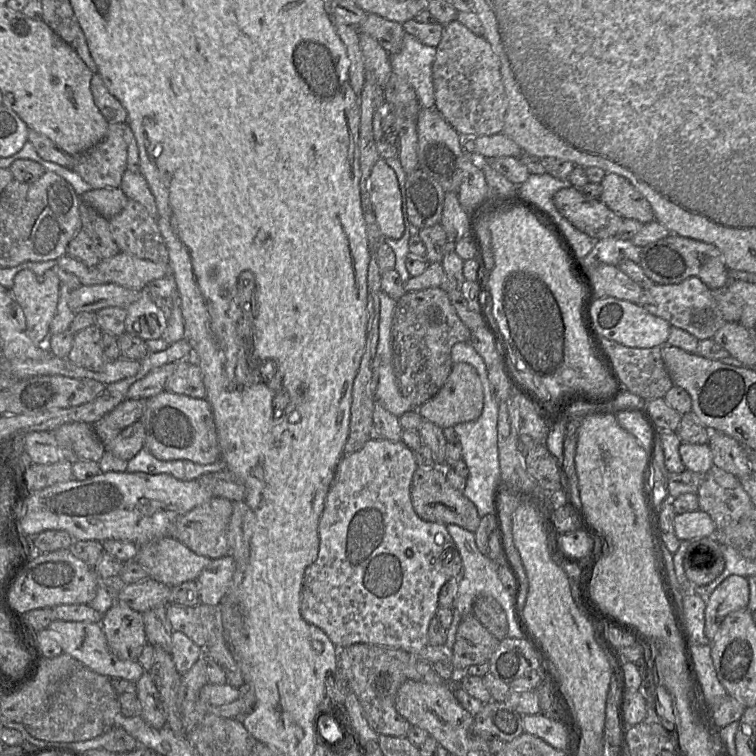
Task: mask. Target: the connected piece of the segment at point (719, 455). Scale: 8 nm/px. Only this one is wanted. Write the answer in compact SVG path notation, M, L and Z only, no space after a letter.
M711 431L708 445L714 466L737 478L747 478L754 474L746 455L746 448L733 437L719 431Z

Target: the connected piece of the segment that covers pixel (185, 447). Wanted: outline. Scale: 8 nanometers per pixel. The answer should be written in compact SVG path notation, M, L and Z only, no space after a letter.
M164 390L145 401L139 420L145 428L144 446L159 460L212 464L221 459L213 412L205 398Z

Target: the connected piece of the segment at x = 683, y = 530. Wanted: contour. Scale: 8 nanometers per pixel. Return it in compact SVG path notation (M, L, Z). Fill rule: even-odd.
M702 510L676 514L673 522L676 537L682 540L714 536L716 526L709 514Z

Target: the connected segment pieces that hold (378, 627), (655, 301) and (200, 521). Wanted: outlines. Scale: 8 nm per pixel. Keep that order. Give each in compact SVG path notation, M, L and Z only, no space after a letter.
M369 439L358 451L343 455L337 465L319 521L318 555L316 560L305 570L301 601L302 618L321 629L335 647L348 647L362 643L399 648L412 655L419 655L429 645L428 627L439 607L440 589L452 576L459 573L462 561L460 561L456 546L446 529L446 525L425 521L414 511L410 486L412 476L417 468L414 451L409 449L401 440L394 442L387 439Z
M689 277L678 284L655 284L644 289L638 302L651 314L666 320L671 326L683 329L698 340L713 338L726 323L711 290L700 279Z
M213 496L203 504L179 516L169 527L168 536L177 539L197 555L211 560L229 554L227 528L233 511L233 502L227 498Z

